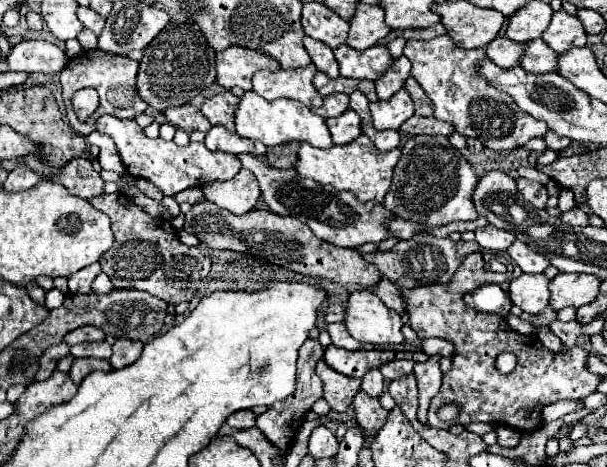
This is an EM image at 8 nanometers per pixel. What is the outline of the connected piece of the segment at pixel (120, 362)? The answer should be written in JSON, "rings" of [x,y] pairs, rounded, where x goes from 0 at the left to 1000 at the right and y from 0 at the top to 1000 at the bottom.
{"rings":[[[196,724],[186,737],[186,762],[180,767],[180,775],[183,775],[186,788],[206,788],[206,784],[213,784],[216,775],[222,775],[232,762],[232,749],[236,749],[232,732]]]}

